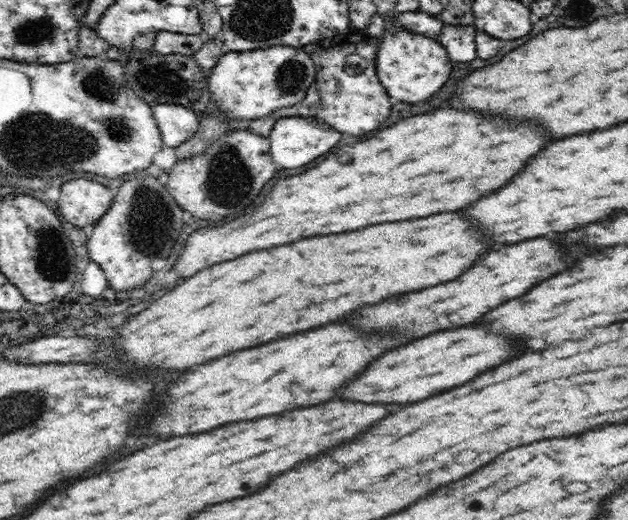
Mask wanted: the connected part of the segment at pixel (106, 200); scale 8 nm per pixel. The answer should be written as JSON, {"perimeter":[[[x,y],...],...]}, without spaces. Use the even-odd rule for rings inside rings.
{"perimeter":[[[89,179],[67,181],[60,188],[56,209],[69,223],[84,229],[93,227],[113,203],[113,193]]]}

